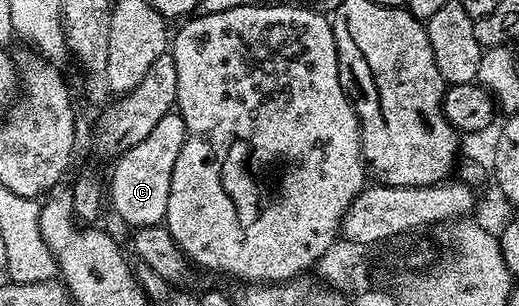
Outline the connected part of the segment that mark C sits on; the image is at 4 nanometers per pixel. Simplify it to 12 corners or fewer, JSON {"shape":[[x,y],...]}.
{"shape":[[174,110],[116,157],[107,200],[134,229],[164,221],[185,123]]}

